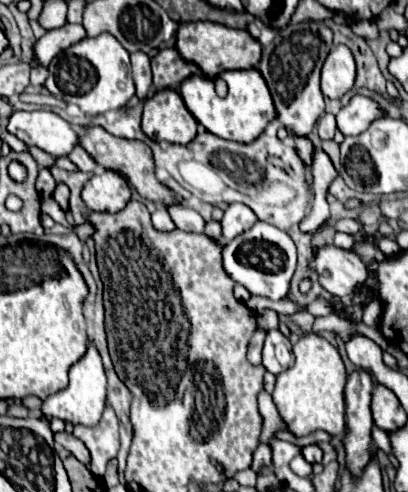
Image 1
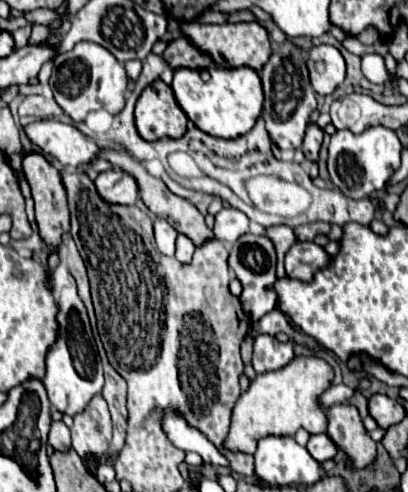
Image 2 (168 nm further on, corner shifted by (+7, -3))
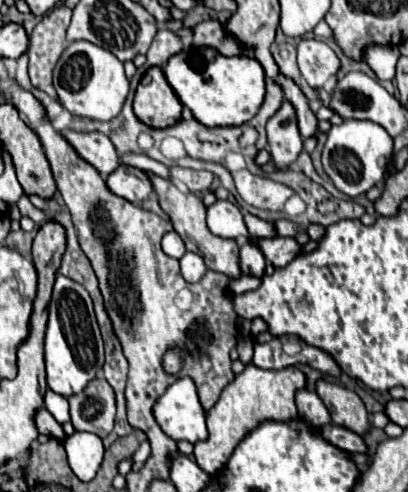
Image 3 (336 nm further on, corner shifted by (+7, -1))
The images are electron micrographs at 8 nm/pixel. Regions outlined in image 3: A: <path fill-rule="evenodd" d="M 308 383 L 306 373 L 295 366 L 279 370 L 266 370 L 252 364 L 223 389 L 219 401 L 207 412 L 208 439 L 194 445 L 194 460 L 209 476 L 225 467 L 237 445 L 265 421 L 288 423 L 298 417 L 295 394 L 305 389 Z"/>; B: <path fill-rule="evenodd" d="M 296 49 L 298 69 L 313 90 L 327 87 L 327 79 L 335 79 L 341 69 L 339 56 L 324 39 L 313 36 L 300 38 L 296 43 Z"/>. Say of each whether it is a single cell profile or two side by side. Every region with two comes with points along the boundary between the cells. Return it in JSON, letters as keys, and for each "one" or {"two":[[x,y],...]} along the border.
{"A":"one","B":"one"}

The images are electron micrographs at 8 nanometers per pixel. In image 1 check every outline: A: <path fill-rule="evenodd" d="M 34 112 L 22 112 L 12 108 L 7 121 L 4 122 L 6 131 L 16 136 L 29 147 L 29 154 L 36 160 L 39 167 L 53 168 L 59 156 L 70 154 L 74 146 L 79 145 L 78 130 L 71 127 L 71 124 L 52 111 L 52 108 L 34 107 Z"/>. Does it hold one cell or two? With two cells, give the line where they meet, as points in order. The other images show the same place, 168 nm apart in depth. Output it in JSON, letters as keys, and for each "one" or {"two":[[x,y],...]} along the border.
{"A":{"two":[[28,146],[36,145],[41,150],[57,156]]}}

